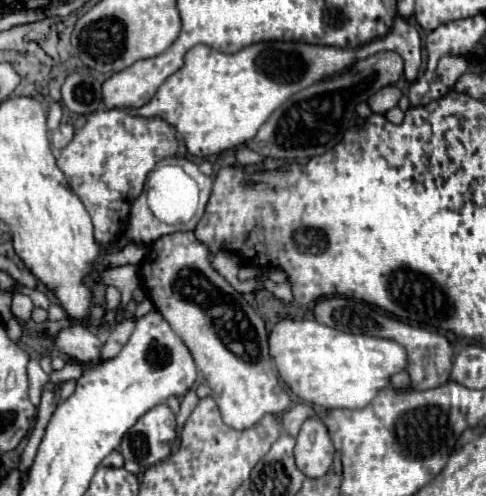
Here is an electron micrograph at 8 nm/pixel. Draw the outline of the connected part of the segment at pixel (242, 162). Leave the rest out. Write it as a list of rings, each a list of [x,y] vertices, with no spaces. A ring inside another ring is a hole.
[[[245,146],[237,148],[235,153],[237,163],[242,167],[259,165],[265,160],[262,155],[248,149]]]

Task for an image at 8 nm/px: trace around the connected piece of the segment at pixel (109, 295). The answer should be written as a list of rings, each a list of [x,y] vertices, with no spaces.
[[[109,286],[106,292],[105,310],[115,311],[120,304],[119,290],[113,286]]]

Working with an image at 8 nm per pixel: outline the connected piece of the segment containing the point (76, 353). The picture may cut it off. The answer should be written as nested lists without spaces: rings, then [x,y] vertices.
[[[68,325],[56,333],[54,347],[72,359],[96,363],[100,357],[102,343],[98,341],[98,337],[94,333],[88,331],[88,327]]]

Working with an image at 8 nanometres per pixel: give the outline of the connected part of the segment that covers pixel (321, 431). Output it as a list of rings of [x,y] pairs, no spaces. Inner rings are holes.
[[[308,419],[302,425],[300,435],[296,437],[294,457],[296,467],[304,471],[304,477],[318,479],[330,471],[334,459],[334,445],[328,437],[326,427],[318,419]]]

